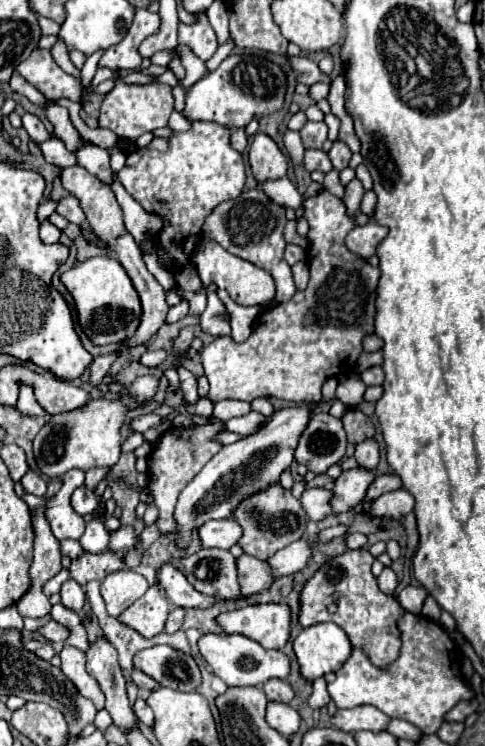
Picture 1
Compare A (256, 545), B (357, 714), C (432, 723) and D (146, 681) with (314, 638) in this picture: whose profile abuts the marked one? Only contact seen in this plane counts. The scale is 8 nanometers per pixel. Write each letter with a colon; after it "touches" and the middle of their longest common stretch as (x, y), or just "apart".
A: apart
B: apart
C: touches (345, 661)
D: apart

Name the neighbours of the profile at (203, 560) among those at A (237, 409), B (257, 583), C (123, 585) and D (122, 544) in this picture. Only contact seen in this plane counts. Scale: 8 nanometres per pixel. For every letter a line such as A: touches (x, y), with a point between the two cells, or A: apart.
A: apart
B: touches (237, 577)
C: apart
D: apart

